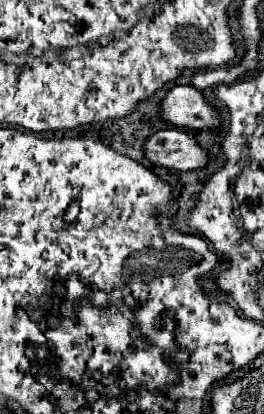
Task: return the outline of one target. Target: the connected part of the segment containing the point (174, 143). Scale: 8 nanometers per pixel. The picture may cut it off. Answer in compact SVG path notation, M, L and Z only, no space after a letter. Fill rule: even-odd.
M166 129L154 133L144 143L146 157L162 167L178 171L204 169L210 163L210 155L202 149L194 137L182 129Z

